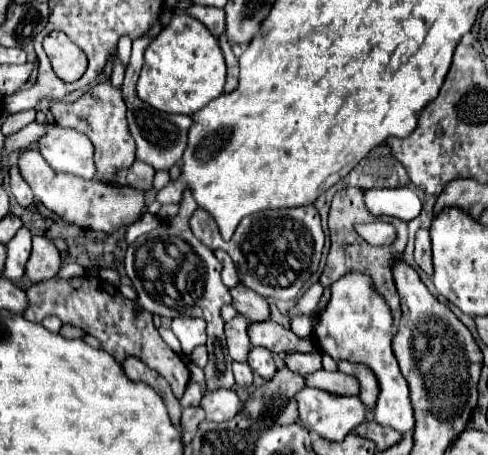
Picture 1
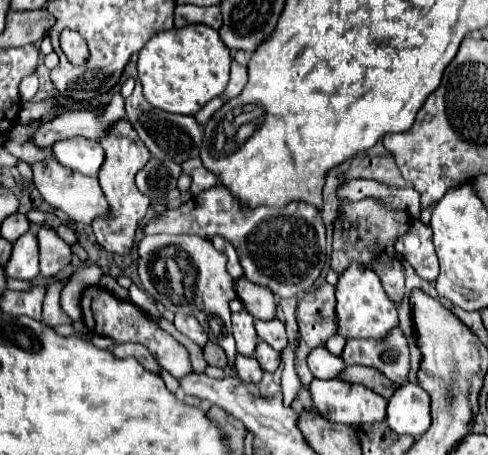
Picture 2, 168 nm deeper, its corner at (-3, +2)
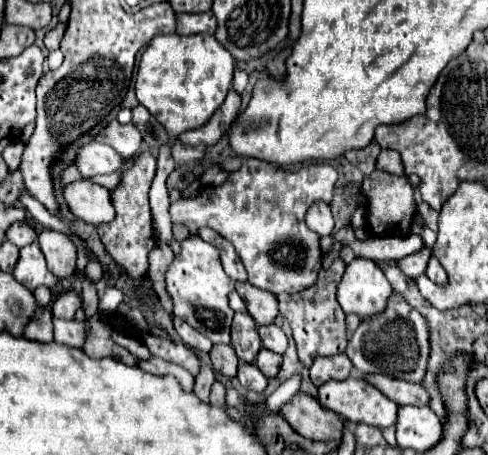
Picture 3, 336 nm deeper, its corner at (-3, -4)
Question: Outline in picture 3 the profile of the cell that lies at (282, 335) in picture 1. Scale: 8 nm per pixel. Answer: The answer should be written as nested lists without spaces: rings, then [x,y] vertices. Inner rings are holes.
[[[272,323],[272,325],[264,325],[264,327],[258,327],[258,335],[262,339],[262,345],[274,353],[284,353],[288,349],[288,337],[284,335],[284,331]]]

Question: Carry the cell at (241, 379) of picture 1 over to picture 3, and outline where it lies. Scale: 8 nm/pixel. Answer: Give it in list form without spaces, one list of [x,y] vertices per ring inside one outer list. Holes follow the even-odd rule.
[[[240,363],[238,365],[236,379],[240,381],[242,387],[252,389],[252,391],[258,391],[258,393],[264,391],[266,389],[266,383],[268,383],[268,379],[260,373],[260,369],[254,363]]]

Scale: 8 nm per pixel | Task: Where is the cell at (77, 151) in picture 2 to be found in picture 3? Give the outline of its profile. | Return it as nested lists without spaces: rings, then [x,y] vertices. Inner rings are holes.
[[[92,141],[78,147],[78,157],[74,165],[78,167],[84,179],[92,179],[96,175],[118,171],[122,167],[122,157],[112,147]]]

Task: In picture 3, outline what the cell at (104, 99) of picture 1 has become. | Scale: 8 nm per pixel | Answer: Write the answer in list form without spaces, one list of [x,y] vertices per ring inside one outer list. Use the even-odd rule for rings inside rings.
[[[140,151],[136,157],[130,159],[132,167],[122,173],[120,185],[112,191],[112,203],[116,209],[116,217],[110,223],[98,225],[96,231],[100,241],[104,243],[108,255],[126,269],[132,279],[138,279],[148,269],[148,251],[156,245],[152,221],[150,221],[150,207],[148,207],[148,189],[152,185],[156,173],[156,159],[150,151]]]

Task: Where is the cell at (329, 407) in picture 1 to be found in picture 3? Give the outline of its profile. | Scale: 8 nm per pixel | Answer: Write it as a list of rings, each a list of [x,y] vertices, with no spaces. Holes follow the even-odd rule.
[[[348,377],[346,381],[326,381],[324,385],[318,387],[318,401],[324,409],[334,411],[344,421],[366,423],[366,425],[382,427],[382,429],[394,425],[394,421],[396,421],[398,405],[394,401],[390,401],[388,397],[384,397],[376,387],[370,387],[370,383],[366,383],[360,377]]]

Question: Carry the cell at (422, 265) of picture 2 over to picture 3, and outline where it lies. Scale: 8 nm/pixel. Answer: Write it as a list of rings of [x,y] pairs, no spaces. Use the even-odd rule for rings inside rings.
[[[434,255],[430,257],[430,261],[426,265],[426,277],[432,279],[434,283],[438,283],[438,285],[444,285],[446,283],[446,271],[442,269],[442,265],[438,263],[438,259]]]

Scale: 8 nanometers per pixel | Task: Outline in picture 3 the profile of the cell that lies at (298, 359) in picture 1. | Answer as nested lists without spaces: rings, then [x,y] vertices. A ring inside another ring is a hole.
[[[334,355],[334,357],[318,357],[314,359],[312,367],[310,367],[310,379],[316,387],[320,387],[322,383],[330,381],[330,379],[348,379],[350,371],[352,371],[352,361],[346,355]]]

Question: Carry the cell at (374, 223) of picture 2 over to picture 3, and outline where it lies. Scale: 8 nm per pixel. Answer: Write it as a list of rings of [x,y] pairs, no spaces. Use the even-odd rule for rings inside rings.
[[[374,171],[372,175],[368,175],[362,183],[362,191],[368,199],[368,205],[366,205],[366,219],[368,219],[368,229],[374,233],[374,235],[380,235],[380,237],[392,237],[392,235],[398,235],[400,229],[408,229],[414,221],[414,215],[416,215],[416,205],[414,205],[414,191],[412,191],[412,185],[408,183],[406,177],[398,177],[398,175],[390,175],[386,171]]]

